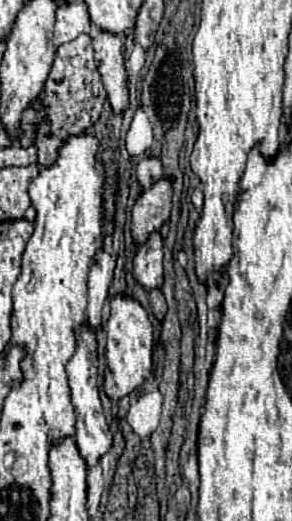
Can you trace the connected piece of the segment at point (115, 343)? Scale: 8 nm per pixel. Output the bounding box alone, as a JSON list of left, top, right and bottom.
[103,297,153,403]

